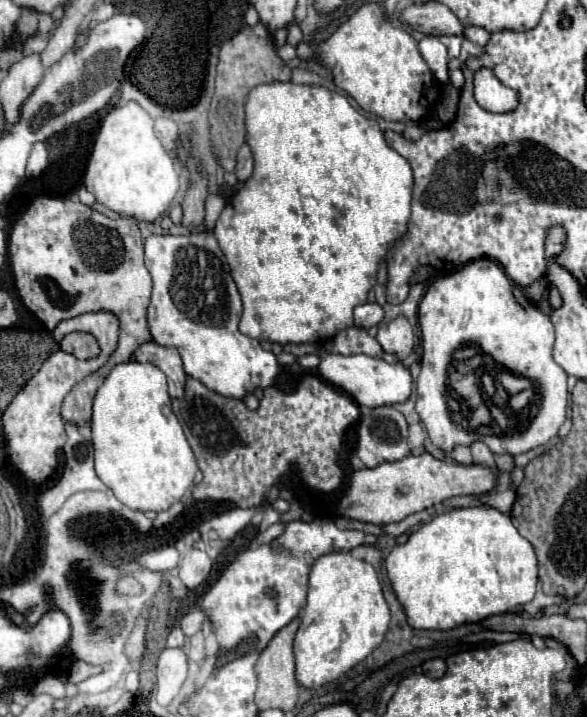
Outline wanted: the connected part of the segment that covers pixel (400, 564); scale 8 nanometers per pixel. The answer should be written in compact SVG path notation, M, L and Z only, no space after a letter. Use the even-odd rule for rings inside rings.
M480 507L452 509L452 511L446 511L446 513L438 515L438 517L434 517L432 521L424 523L418 531L414 531L404 545L394 547L392 553L386 557L384 565L386 565L386 573L388 573L388 579L392 583L392 589L396 593L396 599L402 605L402 609L406 613L406 621L408 621L408 625L412 629L454 629L454 627L460 627L464 623L478 623L478 621L482 621L486 617L508 613L514 607L532 601L532 597L536 593L536 583L538 583L538 567L536 567L536 555L534 555L532 545L516 531L516 527L512 525L508 515L504 515L504 513L500 513L498 509L492 509L492 507L484 507L484 509L480 509Z

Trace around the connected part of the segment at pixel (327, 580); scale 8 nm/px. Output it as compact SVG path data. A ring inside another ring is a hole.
M348 551L328 553L316 559L308 577L308 603L302 611L300 627L294 639L298 685L306 689L320 689L322 685L338 681L354 665L364 661L384 641L388 623L390 623L390 611L382 595L378 573L370 563L352 557Z

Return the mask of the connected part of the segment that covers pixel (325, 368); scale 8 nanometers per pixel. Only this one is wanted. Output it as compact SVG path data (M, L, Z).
M326 355L318 367L318 373L332 385L340 387L348 395L356 399L358 405L364 407L382 407L406 403L412 395L412 375L410 369L398 363L386 363L384 359L374 359L368 355Z

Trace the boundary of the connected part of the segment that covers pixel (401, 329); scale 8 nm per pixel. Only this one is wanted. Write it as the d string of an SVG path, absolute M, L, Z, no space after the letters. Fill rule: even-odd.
M404 315L382 323L376 339L386 353L394 353L398 359L406 359L414 349L414 329Z

